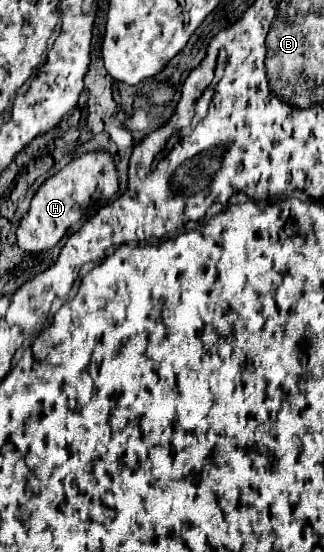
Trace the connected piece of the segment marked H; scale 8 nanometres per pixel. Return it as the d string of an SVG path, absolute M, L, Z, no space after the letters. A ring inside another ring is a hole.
M88 152L72 160L58 174L48 178L40 190L34 194L26 216L20 220L16 230L18 248L26 254L38 254L52 250L66 230L78 222L84 214L84 208L90 208L100 198L108 200L118 190L118 176L112 164L110 154L106 152Z

